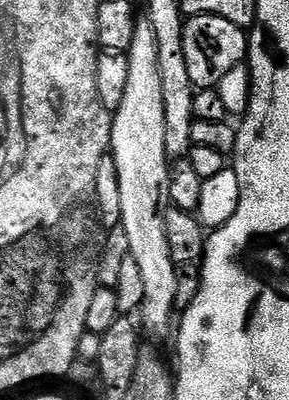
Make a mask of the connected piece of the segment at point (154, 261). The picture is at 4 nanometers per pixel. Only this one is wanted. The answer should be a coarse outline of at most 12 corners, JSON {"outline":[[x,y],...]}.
{"outline":[[137,24],[110,151],[141,322],[175,314],[156,33]]}

